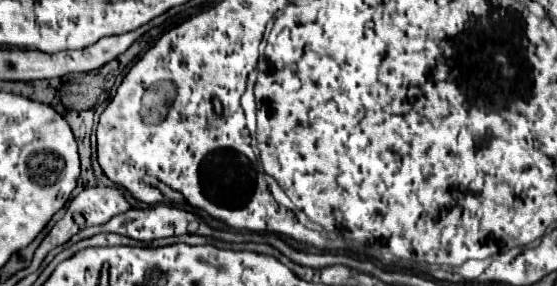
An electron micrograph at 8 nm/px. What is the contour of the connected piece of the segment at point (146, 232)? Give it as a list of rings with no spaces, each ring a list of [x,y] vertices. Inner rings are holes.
[[[157,204],[157,206],[149,206],[149,208],[131,208],[115,218],[111,218],[107,224],[103,226],[91,226],[91,228],[83,228],[79,234],[75,234],[65,246],[71,246],[83,238],[89,238],[93,234],[101,234],[101,232],[115,232],[115,234],[123,234],[141,242],[151,242],[157,238],[167,238],[167,236],[179,236],[179,234],[207,234],[211,236],[211,226],[205,224],[205,220],[193,212],[169,206],[169,204]]]

